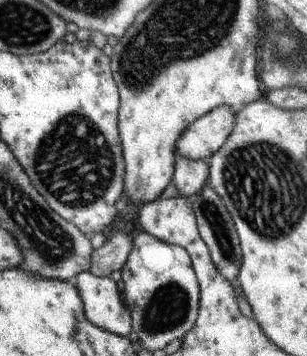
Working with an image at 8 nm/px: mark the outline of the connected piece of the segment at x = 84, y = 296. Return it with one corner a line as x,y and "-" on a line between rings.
83,271
76,274
74,287
81,299
85,318
91,324
122,337
128,336
132,330
132,316
125,306
121,292
110,277
98,277
89,271

